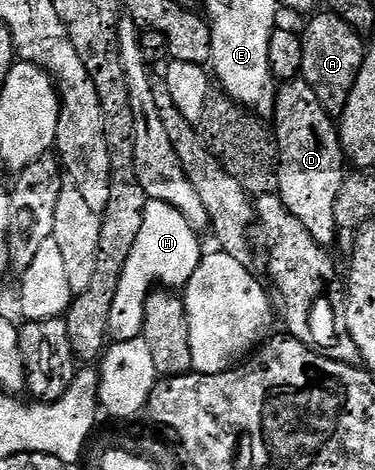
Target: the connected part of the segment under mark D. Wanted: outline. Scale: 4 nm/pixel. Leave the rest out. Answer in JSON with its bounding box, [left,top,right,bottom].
[272,77,346,247]

